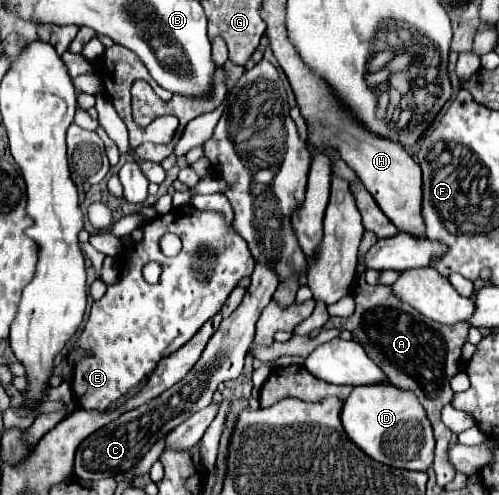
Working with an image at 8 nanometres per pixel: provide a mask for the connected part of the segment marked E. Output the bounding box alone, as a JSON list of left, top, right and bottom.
[72,203,254,411]

